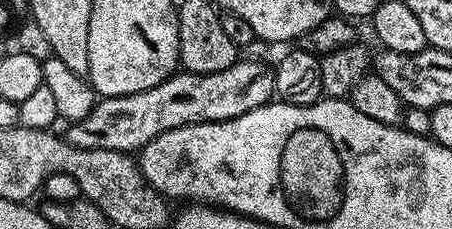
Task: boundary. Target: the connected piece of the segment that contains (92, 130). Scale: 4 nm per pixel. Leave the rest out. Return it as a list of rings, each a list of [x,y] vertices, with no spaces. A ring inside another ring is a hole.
[[[239,60],[232,64],[232,68],[211,74],[175,72],[168,80],[156,84],[156,88],[144,92],[99,97],[84,120],[71,122],[65,127],[64,137],[76,148],[104,148],[108,152],[130,154],[141,151],[142,147],[156,140],[156,136],[172,128],[232,120],[244,116],[244,112],[252,112],[252,108],[265,106],[274,97],[273,69],[262,62]]]

